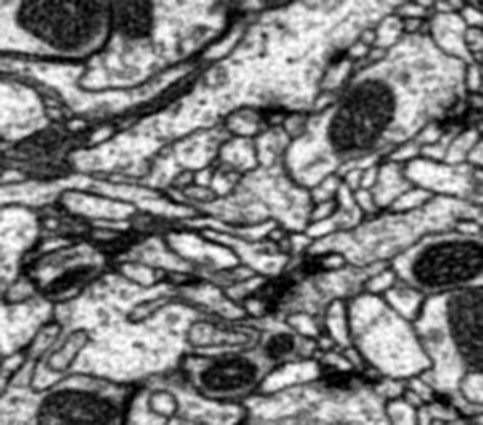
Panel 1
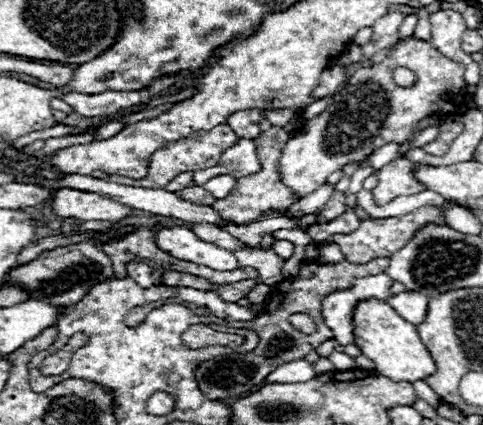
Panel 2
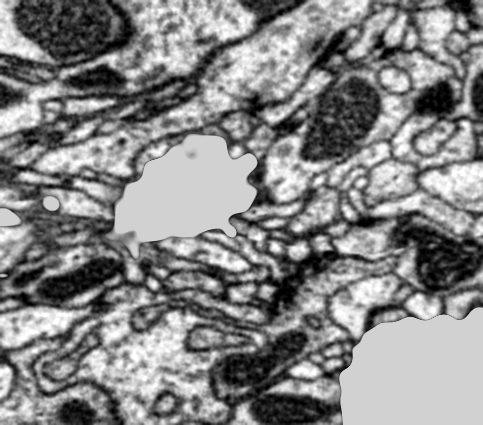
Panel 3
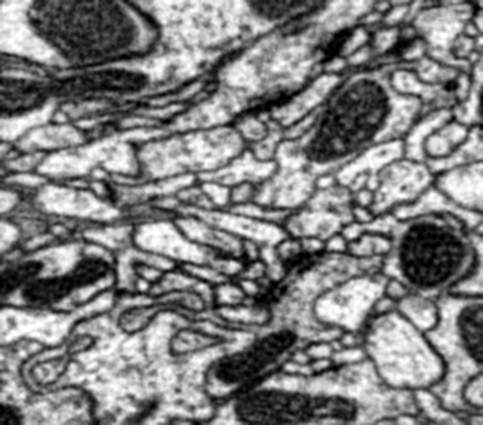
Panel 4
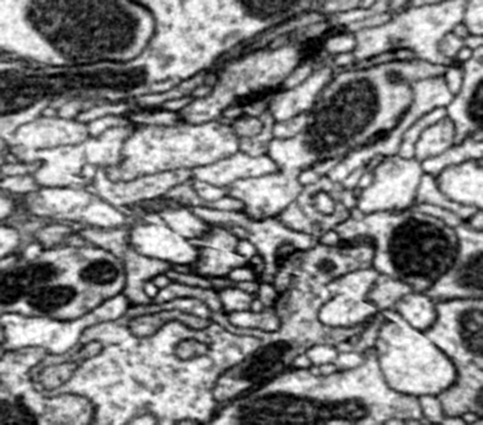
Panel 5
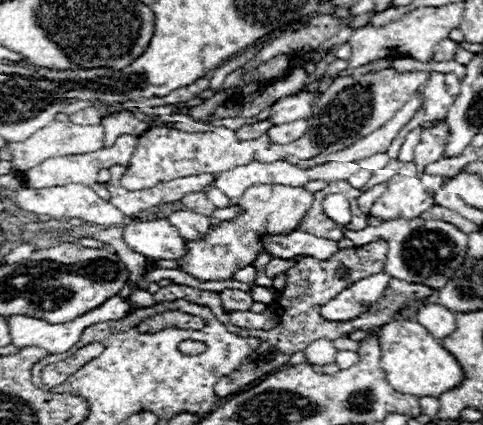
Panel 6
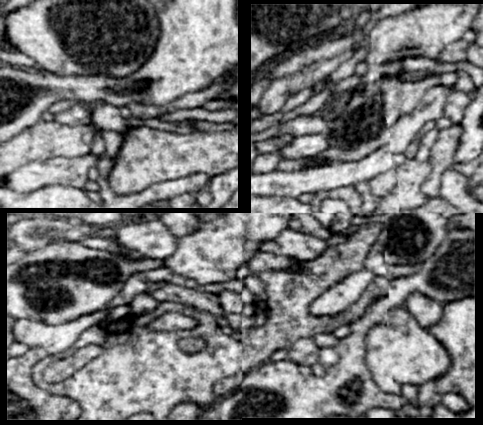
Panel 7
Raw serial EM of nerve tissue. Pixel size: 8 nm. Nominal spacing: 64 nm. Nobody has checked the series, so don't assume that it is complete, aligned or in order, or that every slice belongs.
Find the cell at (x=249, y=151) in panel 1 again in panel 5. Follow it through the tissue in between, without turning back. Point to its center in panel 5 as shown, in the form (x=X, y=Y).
(x=240, y=166)

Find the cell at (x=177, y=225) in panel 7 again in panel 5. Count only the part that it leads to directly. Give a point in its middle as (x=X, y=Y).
(x=185, y=224)

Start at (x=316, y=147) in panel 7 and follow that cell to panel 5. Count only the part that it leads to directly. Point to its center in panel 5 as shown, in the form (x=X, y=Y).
(x=288, y=130)

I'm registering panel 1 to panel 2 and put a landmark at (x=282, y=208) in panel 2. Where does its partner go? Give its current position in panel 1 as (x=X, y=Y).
(x=282, y=208)

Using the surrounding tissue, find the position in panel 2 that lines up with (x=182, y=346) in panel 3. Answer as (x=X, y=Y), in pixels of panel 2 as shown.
(x=172, y=346)

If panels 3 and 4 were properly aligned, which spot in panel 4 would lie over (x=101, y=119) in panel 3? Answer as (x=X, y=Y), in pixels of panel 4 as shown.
(x=111, y=119)

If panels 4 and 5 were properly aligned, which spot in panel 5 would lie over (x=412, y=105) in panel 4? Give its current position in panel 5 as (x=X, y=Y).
(x=405, y=101)

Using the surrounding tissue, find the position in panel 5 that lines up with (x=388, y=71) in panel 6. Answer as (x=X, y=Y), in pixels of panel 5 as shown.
(x=389, y=69)

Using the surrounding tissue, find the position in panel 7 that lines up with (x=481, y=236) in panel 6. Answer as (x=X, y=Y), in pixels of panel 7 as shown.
(x=463, y=220)

